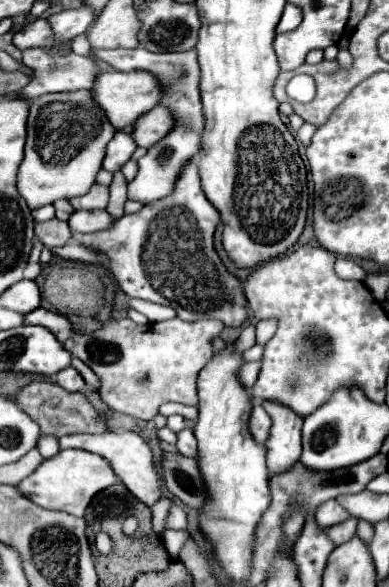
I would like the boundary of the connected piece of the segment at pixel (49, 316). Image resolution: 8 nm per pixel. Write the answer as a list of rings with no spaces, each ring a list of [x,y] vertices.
[[[37,307],[35,311],[27,313],[25,315],[25,325],[43,325],[47,327],[61,343],[71,335],[71,323],[67,321],[67,317],[55,313],[55,311],[49,311],[49,309],[43,309],[43,307]]]

